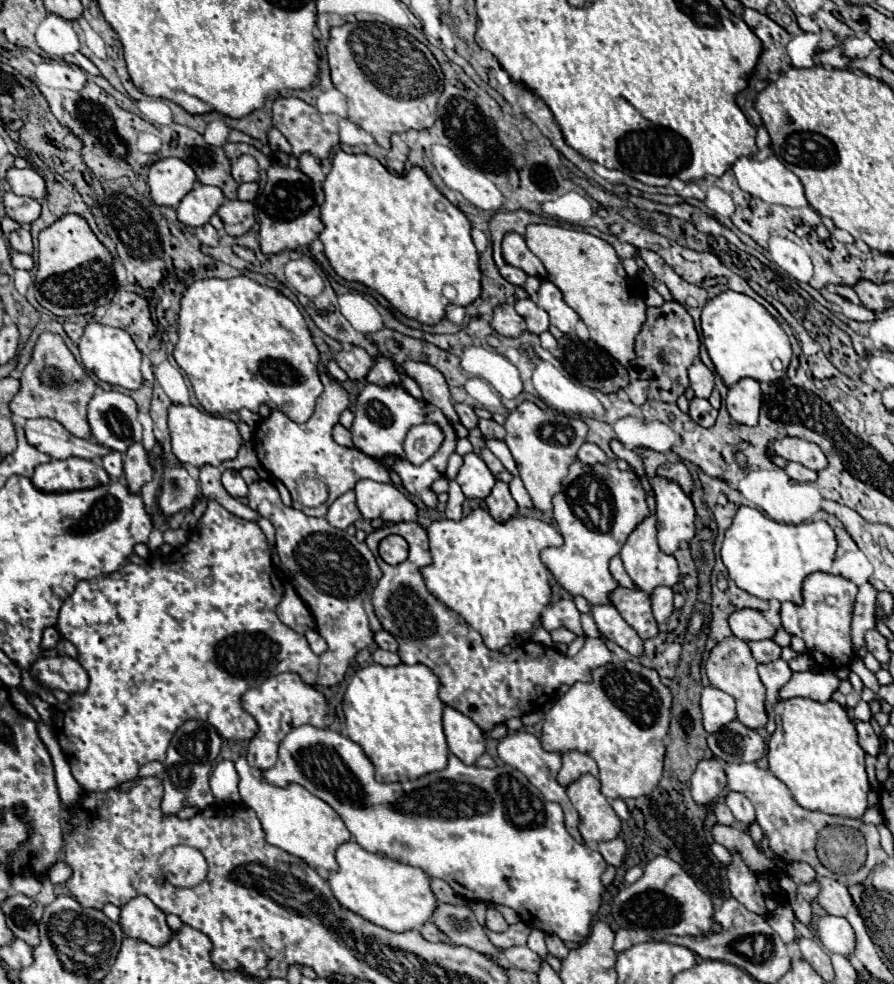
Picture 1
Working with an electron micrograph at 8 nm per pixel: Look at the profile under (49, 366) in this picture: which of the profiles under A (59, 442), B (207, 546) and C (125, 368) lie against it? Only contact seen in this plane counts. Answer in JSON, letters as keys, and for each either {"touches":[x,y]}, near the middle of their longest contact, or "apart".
{"A":{"touches":[61,425]},"B":"apart","C":{"touches":[87,370]}}

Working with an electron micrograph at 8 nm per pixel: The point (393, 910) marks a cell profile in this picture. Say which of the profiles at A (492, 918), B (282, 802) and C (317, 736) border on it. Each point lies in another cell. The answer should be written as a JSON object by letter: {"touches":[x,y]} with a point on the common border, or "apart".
{"A":"apart","B":{"touches":[335,857]},"C":{"touches":[391,857]}}

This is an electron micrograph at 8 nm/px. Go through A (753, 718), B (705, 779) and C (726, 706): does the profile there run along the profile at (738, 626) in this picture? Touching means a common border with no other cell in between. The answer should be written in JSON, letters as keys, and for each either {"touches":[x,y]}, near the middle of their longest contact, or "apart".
{"A":{"touches":[739,637]},"B":"apart","C":"apart"}

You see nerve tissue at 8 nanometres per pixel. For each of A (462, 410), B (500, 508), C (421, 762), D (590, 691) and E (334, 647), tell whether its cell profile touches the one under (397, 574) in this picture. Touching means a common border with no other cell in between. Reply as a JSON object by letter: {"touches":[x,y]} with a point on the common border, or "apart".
{"A":"apart","B":"apart","C":{"touches":[433,673]},"D":{"touches":[591,674]},"E":{"touches":[375,584]}}

